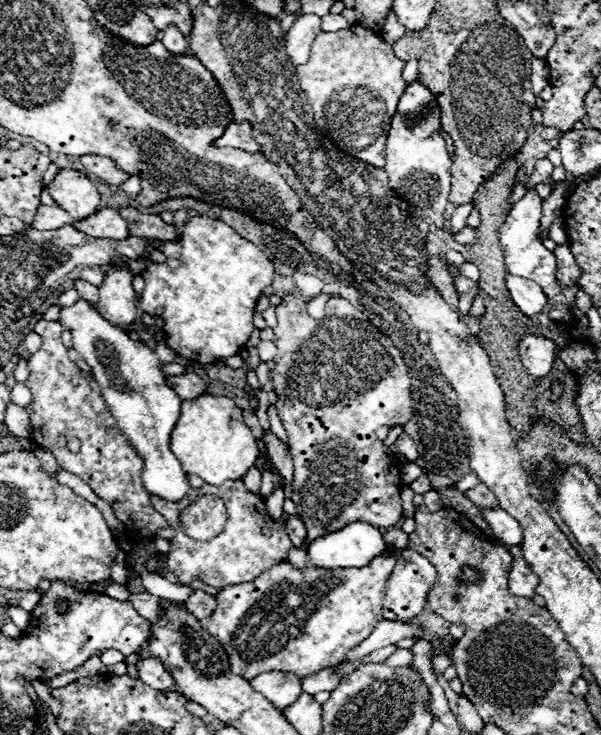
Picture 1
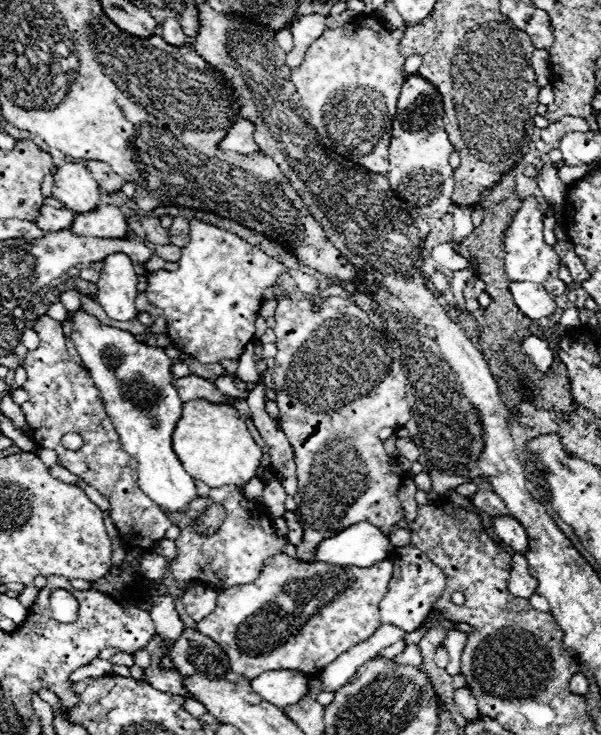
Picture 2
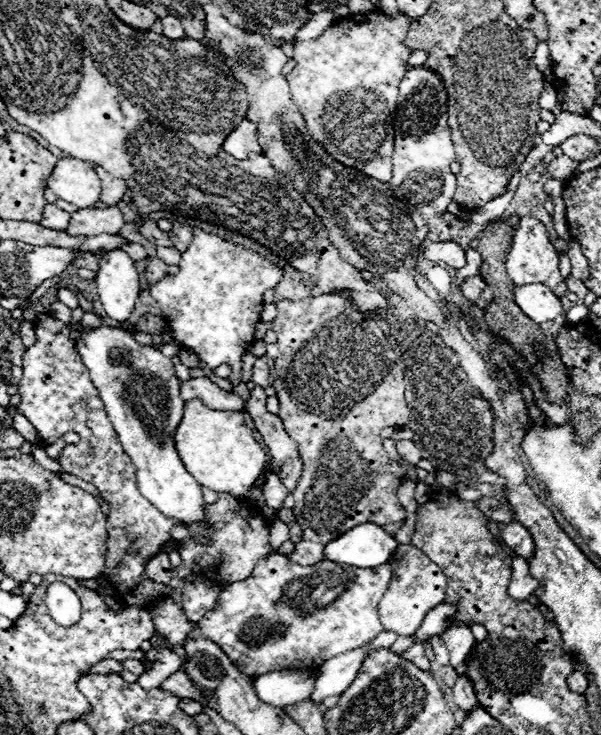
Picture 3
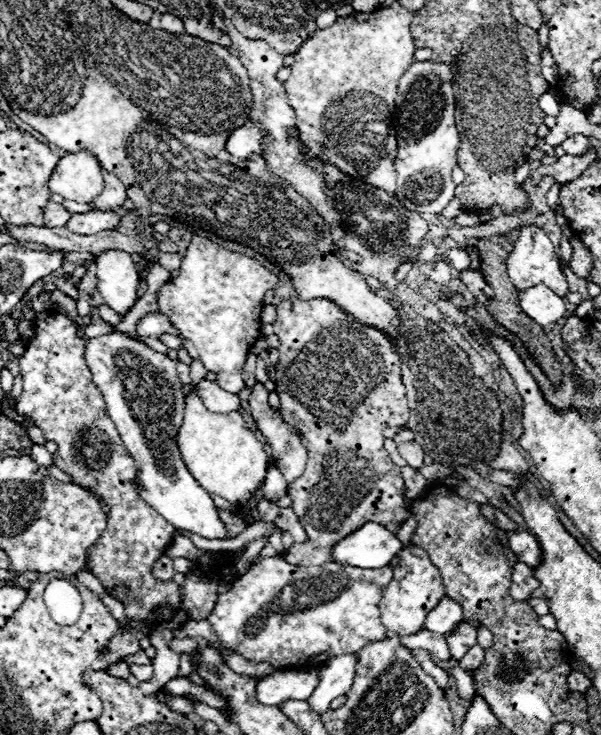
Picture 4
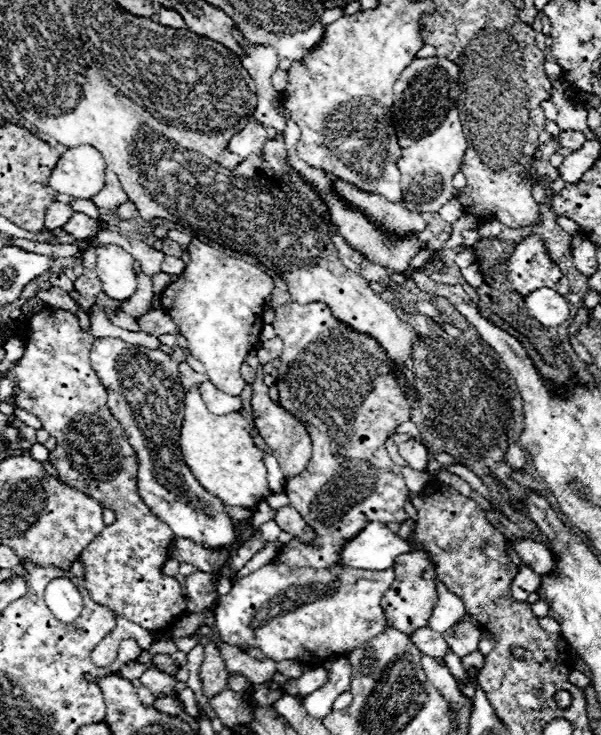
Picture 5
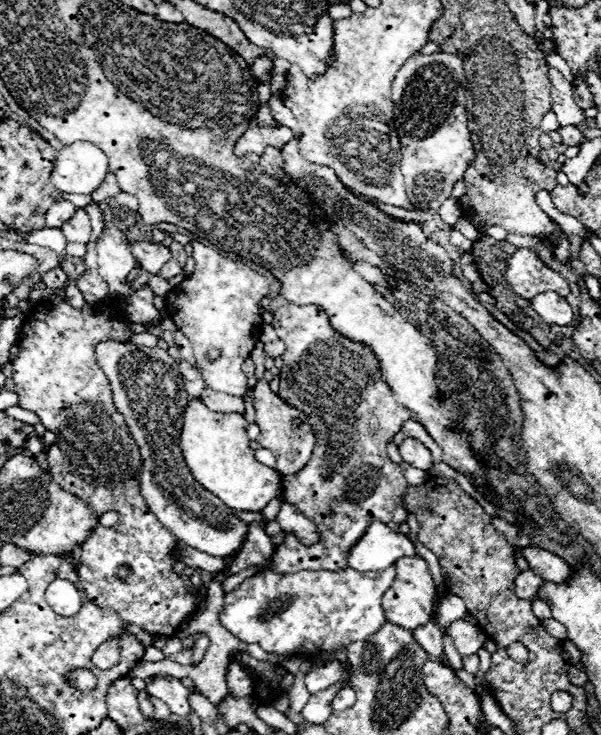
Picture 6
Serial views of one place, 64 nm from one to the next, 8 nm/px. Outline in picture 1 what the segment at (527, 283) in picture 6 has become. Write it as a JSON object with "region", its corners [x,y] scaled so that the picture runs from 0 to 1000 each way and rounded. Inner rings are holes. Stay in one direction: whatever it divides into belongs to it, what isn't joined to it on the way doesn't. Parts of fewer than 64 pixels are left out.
{"region":[[[875,259],[872,269],[862,272],[849,283],[849,291],[845,291],[842,302],[832,310],[832,332],[835,332],[835,340],[839,340],[842,367],[849,373],[889,381],[905,395],[905,400],[912,400],[912,405],[918,405],[918,403],[932,400],[935,392],[928,389],[928,384],[922,378],[925,351],[915,340],[905,337],[905,332],[892,321],[895,307],[899,307],[899,294],[902,294],[902,269],[892,264],[892,259]]]}

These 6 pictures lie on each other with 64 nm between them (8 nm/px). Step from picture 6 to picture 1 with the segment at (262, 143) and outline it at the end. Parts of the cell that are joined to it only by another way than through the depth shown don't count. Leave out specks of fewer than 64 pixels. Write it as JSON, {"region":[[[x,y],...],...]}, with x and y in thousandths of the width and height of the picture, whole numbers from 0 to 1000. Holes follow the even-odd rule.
{"region":[[[399,166],[399,169],[379,169],[379,177],[369,182],[369,188],[363,188],[359,193],[353,193],[356,199],[383,199],[383,201],[399,201],[409,207],[433,207],[433,196],[423,190],[419,185],[419,171],[416,166]]]}

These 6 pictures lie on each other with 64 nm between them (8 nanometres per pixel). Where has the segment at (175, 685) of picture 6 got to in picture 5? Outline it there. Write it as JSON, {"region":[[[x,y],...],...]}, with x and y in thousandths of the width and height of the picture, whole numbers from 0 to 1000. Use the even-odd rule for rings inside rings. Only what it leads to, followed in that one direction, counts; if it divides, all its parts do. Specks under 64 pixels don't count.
{"region":[[[250,909],[250,912],[243,912],[243,914],[233,920],[233,928],[236,928],[240,933],[246,933],[260,950],[296,947],[296,944],[290,944],[290,941],[286,941],[293,922],[273,920],[273,917],[270,917],[270,914],[263,914],[260,909]]]}

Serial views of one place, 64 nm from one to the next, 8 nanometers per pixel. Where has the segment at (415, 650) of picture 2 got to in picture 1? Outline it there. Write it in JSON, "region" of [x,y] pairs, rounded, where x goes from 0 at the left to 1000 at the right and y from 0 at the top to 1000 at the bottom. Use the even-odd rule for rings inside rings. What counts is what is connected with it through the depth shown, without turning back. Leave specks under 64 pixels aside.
{"region":[[[672,882],[659,884],[652,893],[646,893],[646,895],[639,898],[639,903],[652,906],[652,909],[662,909],[662,906],[682,906],[682,901],[686,901],[686,887],[682,887],[682,884],[672,884]]]}

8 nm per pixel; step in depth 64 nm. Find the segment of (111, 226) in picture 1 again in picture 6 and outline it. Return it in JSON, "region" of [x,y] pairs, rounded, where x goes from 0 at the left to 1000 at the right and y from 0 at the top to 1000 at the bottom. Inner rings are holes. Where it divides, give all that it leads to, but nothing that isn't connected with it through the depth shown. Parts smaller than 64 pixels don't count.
{"region":[[[126,286],[126,291],[100,310],[106,324],[113,329],[136,329],[143,332],[146,324],[150,324],[150,316],[153,316],[153,307],[150,307],[150,297],[140,286]]]}

